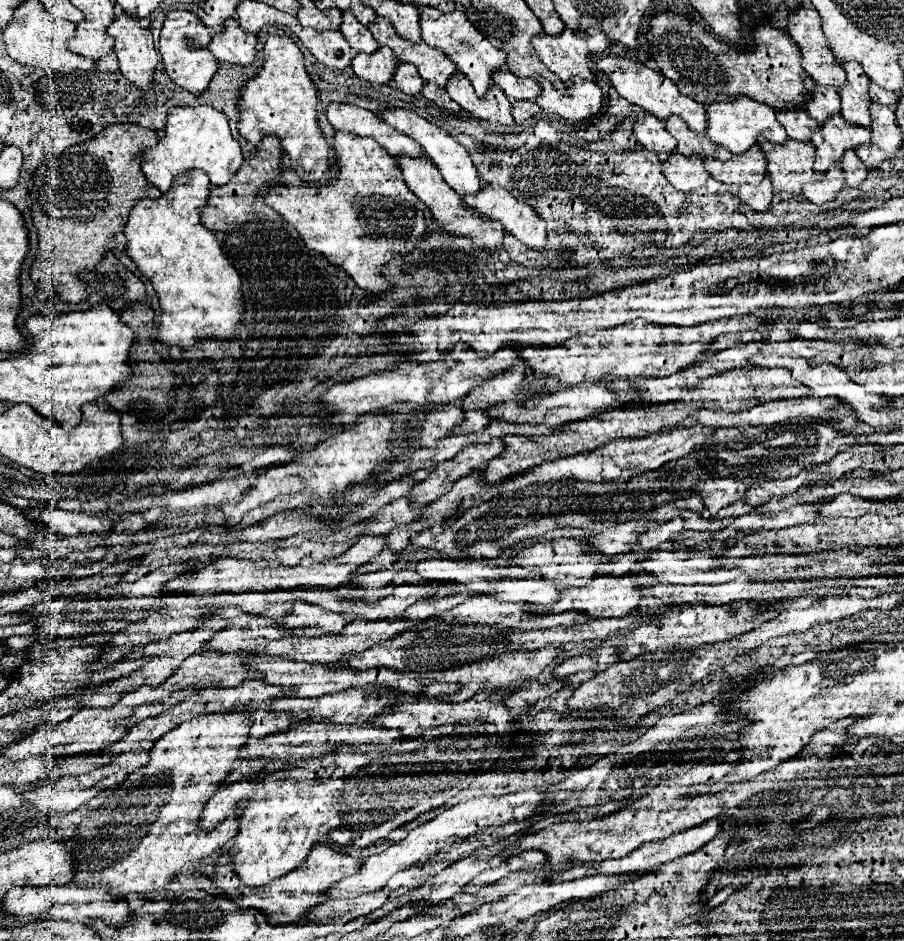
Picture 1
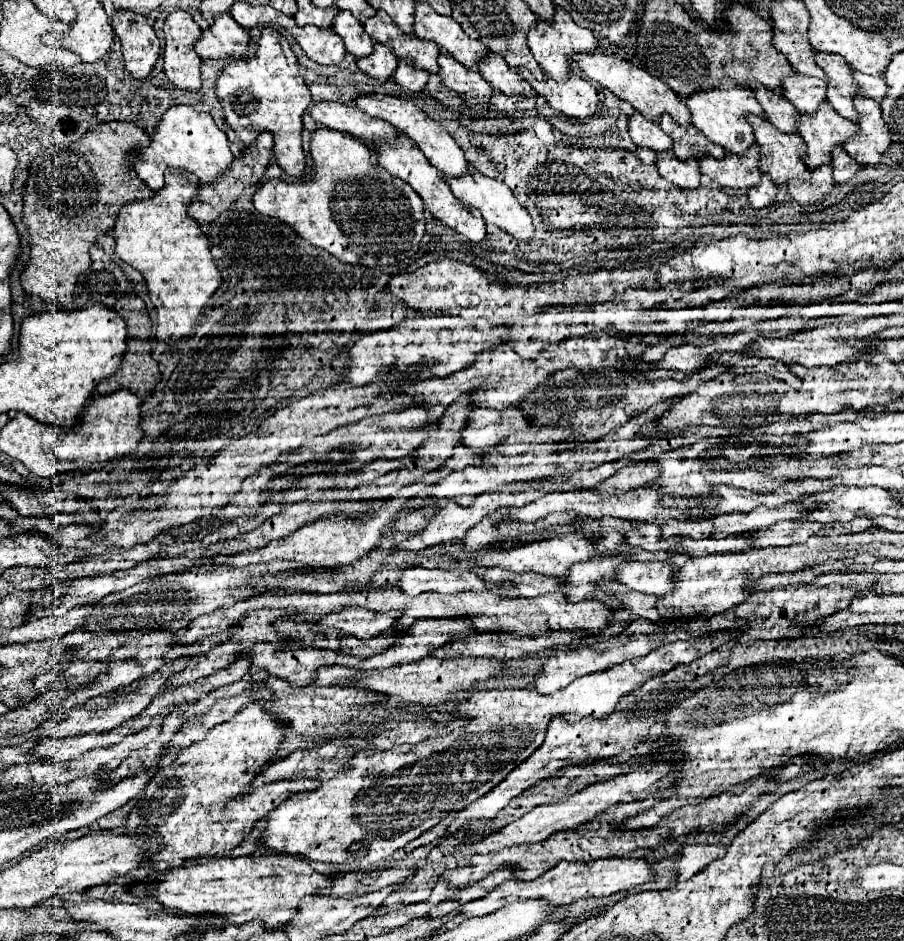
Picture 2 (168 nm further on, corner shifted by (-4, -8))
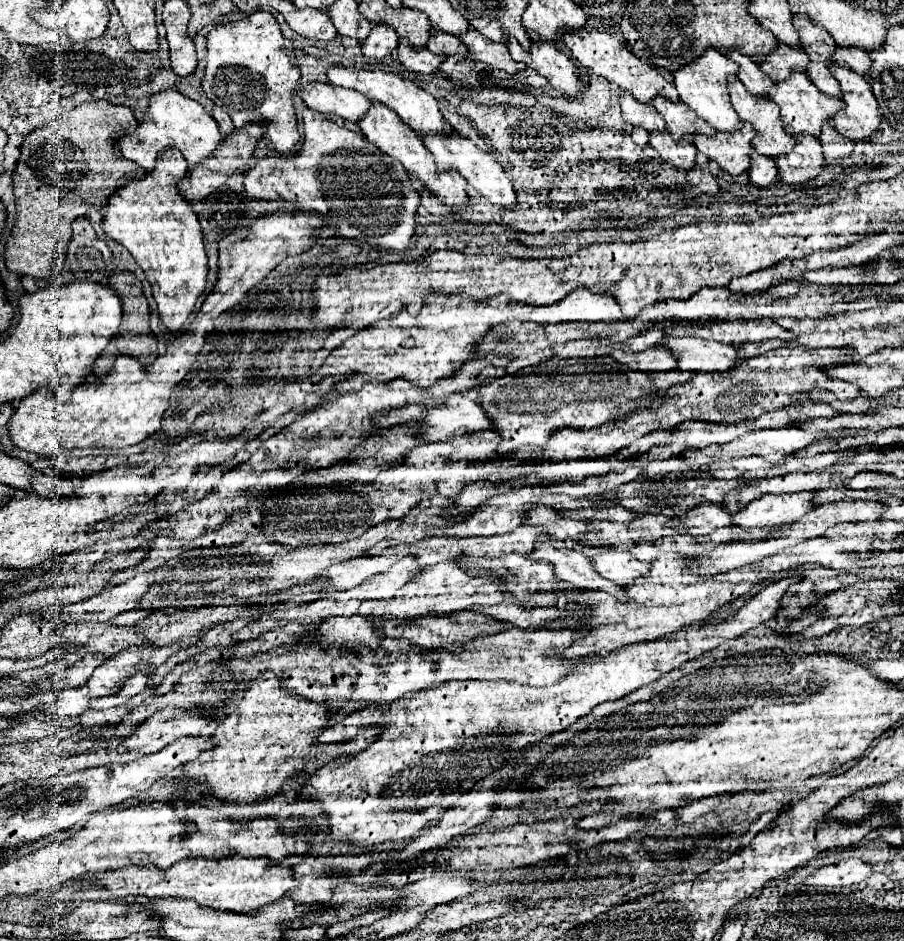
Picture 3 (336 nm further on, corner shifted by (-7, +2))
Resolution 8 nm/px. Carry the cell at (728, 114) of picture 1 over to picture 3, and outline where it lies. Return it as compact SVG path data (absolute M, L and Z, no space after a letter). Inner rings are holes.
M710 48L706 50L700 58L692 60L690 64L684 64L680 66L676 72L674 72L674 86L680 94L680 100L690 106L698 118L710 122L710 126L714 130L720 130L720 132L730 132L730 130L736 130L742 120L738 118L738 114L734 112L734 108L730 106L730 100L728 100L728 90L726 90L726 80L730 74L738 74L738 64L720 54L718 50Z

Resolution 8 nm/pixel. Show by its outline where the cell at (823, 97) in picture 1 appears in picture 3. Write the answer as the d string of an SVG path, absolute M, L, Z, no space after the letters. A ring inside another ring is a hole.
M778 44L774 52L770 52L768 56L764 56L758 64L760 68L774 80L774 82L780 82L784 78L788 78L790 70L796 68L796 70L806 70L806 54L804 50L800 48L792 48L792 46L786 46L786 44Z

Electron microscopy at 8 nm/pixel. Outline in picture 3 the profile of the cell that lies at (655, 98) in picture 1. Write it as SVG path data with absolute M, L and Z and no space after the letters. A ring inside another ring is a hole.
M580 30L580 32L566 32L564 34L564 44L568 46L568 50L572 52L572 56L588 70L592 70L594 74L598 76L604 76L606 80L618 84L622 90L628 90L632 92L632 96L638 100L638 102L652 102L652 98L656 96L656 92L664 92L666 98L670 98L672 102L678 102L678 92L676 88L652 66L646 64L646 60L634 56L614 34L610 32L604 32L604 30L594 30L594 32L586 32L586 30Z

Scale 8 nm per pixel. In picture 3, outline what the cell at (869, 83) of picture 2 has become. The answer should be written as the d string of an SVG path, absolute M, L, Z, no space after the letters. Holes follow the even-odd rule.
M838 46L838 50L834 50L834 62L850 66L852 70L856 70L858 74L866 76L870 70L870 58L866 58L866 50L856 48L856 46Z

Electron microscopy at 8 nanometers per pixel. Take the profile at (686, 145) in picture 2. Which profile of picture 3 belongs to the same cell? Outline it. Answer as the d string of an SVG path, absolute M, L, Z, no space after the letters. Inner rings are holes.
M656 96L652 100L652 104L666 120L668 130L672 132L674 140L690 138L692 134L704 134L712 137L716 133L709 123L698 118L694 110L690 110L686 104L674 104L664 96Z

